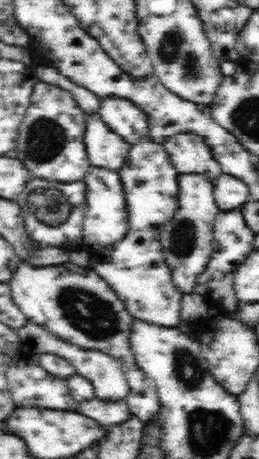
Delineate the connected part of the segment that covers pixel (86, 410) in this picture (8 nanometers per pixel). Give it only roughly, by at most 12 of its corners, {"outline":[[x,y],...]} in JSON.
{"outline":[[96,397],[76,410],[98,420],[109,430],[130,416],[125,398]]}

